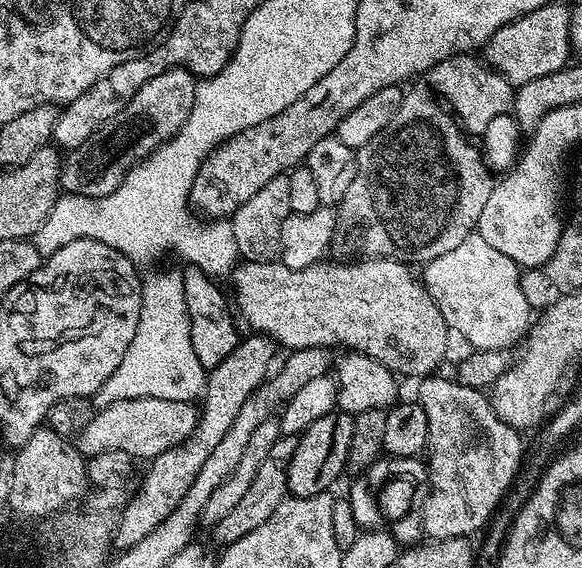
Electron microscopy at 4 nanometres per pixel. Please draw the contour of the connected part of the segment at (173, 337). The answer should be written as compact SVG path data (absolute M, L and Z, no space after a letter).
M178 304L176 308L177 313L166 314L159 309L154 313L141 313L139 325L135 327L135 339L131 339L111 379L107 379L107 383L103 383L103 387L95 394L98 406L140 397L192 402L202 396L207 371L199 363L199 359L195 359L195 351L191 351L187 307Z

